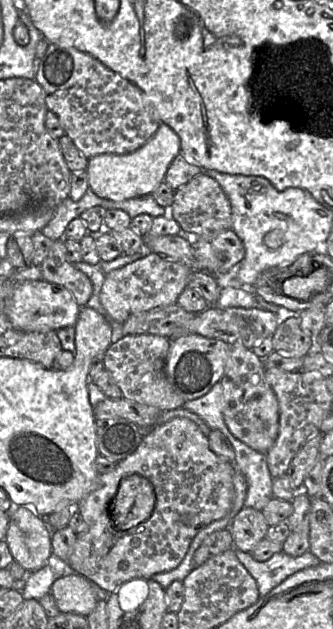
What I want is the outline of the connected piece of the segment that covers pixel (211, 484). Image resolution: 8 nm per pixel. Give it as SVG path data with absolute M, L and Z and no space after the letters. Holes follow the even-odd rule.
M176 417L154 427L150 433L143 436L132 454L118 462L111 472L99 475L98 487L76 505L83 521L76 530L76 542L67 564L77 574L109 594L133 579L149 580L155 574L175 569L185 557L195 535L205 526L222 519L230 512L235 494L234 472L234 464L211 450L209 439L192 420ZM133 474L139 474L151 482L156 502L147 520L122 531L115 528L109 516L109 507L110 503L114 502L120 481Z

